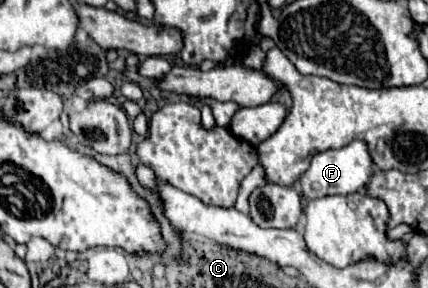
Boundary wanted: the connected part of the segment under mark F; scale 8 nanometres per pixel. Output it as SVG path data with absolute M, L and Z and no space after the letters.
M352 141L340 149L328 149L328 151L316 153L312 157L308 171L304 171L300 177L302 195L306 199L320 199L326 195L356 193L358 189L362 189L368 183L370 169L372 169L372 159L370 159L370 153L368 153L368 147L364 145L364 141Z

